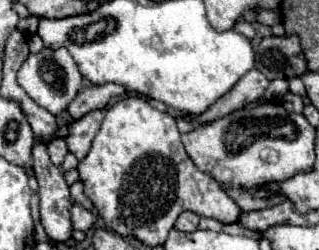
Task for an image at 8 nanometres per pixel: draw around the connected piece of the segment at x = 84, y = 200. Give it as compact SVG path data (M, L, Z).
M82 182L72 184L72 186L70 186L70 192L72 192L72 200L74 200L74 202L78 202L80 206L84 206L84 208L96 212L96 210L94 210L94 204L92 204L90 198L84 194L84 186L82 186Z

